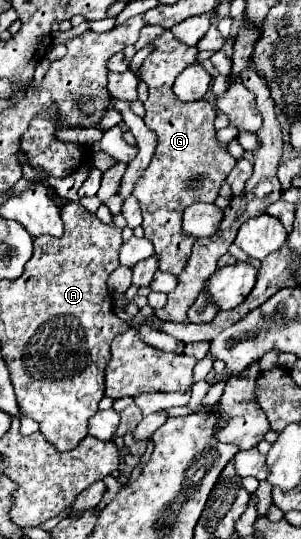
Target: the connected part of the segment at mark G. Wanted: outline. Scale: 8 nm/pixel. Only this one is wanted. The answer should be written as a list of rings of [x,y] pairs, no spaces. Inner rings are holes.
[[[165,30],[157,40],[153,40],[155,44],[155,50],[145,58],[145,62],[141,64],[139,68],[139,78],[147,82],[149,86],[149,98],[145,100],[145,124],[147,128],[151,128],[155,134],[157,134],[157,148],[153,152],[153,158],[149,162],[149,166],[145,168],[143,176],[137,180],[137,186],[133,190],[133,196],[139,200],[139,206],[141,206],[141,212],[143,212],[143,230],[145,230],[145,238],[153,242],[155,246],[155,254],[159,256],[159,270],[163,272],[171,272],[171,274],[179,274],[181,268],[185,266],[189,254],[191,254],[191,246],[195,242],[195,238],[191,236],[185,236],[183,230],[181,230],[181,216],[183,216],[183,210],[189,206],[189,204],[195,204],[195,202],[215,202],[217,198],[217,192],[223,184],[223,180],[227,178],[227,174],[231,172],[231,168],[235,166],[235,158],[227,152],[227,144],[221,144],[217,142],[215,138],[215,128],[213,128],[213,120],[215,120],[215,110],[213,106],[207,102],[207,100],[197,100],[197,102],[181,102],[177,98],[173,98],[173,82],[177,78],[179,72],[183,72],[187,66],[195,64],[195,58],[197,58],[197,48],[189,48],[187,44],[181,44],[171,30]],[[193,176],[203,176],[203,184],[201,188],[189,188],[187,182],[189,178]]]

